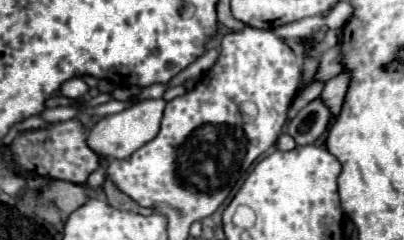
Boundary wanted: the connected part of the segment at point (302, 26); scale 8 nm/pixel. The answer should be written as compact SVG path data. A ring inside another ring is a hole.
M313 16L313 18L303 18L299 22L291 22L289 26L281 26L277 30L273 30L277 36L281 38L301 38L301 36L311 36L315 34L321 26L325 24L323 16Z

